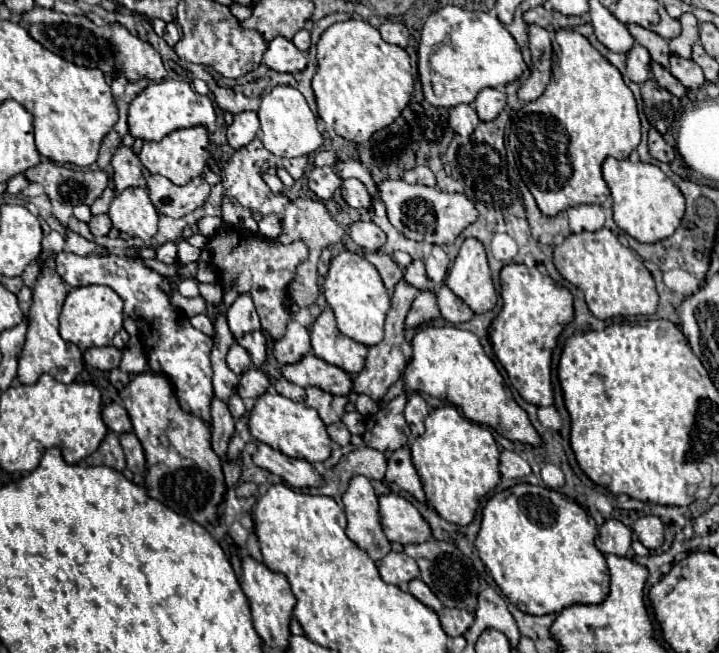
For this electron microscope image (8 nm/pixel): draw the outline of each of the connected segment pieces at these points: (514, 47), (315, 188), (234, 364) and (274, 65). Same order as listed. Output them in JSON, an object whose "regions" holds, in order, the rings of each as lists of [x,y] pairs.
{"regions":[[[[444,6],[430,14],[418,46],[418,70],[426,100],[438,108],[472,104],[482,88],[500,88],[526,70],[520,48],[504,24],[490,12]]],[[[324,166],[324,168],[314,168],[308,176],[308,188],[320,198],[320,200],[330,200],[332,194],[340,188],[342,180],[334,172],[334,168]]],[[[232,344],[228,350],[228,356],[226,356],[226,364],[234,374],[240,376],[242,372],[246,372],[250,368],[252,360],[250,360],[250,354],[246,352],[246,348],[242,348],[240,344]]],[[[278,36],[268,44],[264,52],[264,64],[276,72],[300,72],[306,68],[306,56],[286,38]]]]}

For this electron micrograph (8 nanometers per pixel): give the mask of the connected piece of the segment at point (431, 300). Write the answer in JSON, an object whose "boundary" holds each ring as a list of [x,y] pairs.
{"boundary":[[[420,290],[418,296],[412,302],[412,308],[406,316],[406,326],[418,326],[422,322],[430,322],[440,316],[438,304],[436,304],[436,294],[432,290]]]}

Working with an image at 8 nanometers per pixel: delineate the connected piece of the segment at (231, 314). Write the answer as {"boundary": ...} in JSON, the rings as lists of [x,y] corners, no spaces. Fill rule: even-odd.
{"boundary":[[[238,294],[230,308],[226,308],[226,318],[234,336],[242,336],[246,332],[262,328],[250,294]]]}

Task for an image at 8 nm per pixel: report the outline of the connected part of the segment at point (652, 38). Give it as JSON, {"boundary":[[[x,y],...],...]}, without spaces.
{"boundary":[[[628,24],[628,30],[632,34],[632,38],[642,44],[648,52],[650,52],[650,58],[654,62],[658,62],[660,66],[668,68],[668,58],[670,58],[670,50],[668,50],[668,40],[642,28],[642,26],[636,26],[636,24]]]}

